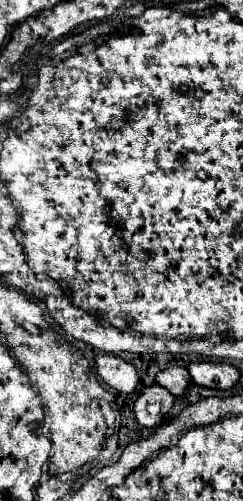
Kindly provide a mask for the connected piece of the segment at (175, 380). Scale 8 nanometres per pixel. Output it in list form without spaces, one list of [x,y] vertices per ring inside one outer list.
[[[171,366],[171,368],[163,370],[163,372],[159,372],[157,378],[155,378],[155,382],[157,382],[159,386],[167,388],[173,396],[183,394],[183,390],[187,388],[189,380],[191,380],[191,378],[189,378],[189,372],[187,372],[183,366]]]

